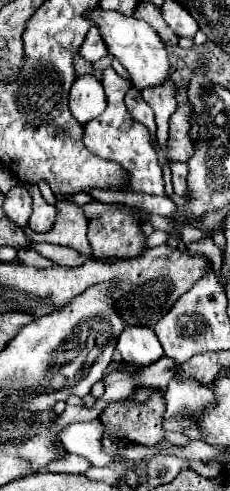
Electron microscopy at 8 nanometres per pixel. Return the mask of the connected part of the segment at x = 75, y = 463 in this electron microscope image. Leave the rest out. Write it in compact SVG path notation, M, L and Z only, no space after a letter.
M67 455L65 459L49 463L47 471L51 473L71 473L71 475L85 475L91 469L91 461L79 455Z

